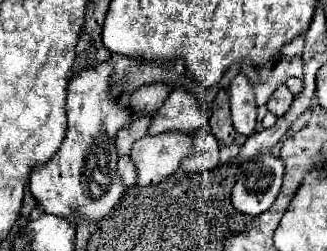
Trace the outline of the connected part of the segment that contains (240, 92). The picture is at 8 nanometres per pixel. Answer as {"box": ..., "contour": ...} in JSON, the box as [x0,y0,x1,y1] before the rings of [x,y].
{"box":[229,74,257,136],"contour":[[[239,74],[229,86],[229,94],[231,94],[231,116],[235,130],[243,136],[251,136],[257,124],[257,104],[251,80]]]}

